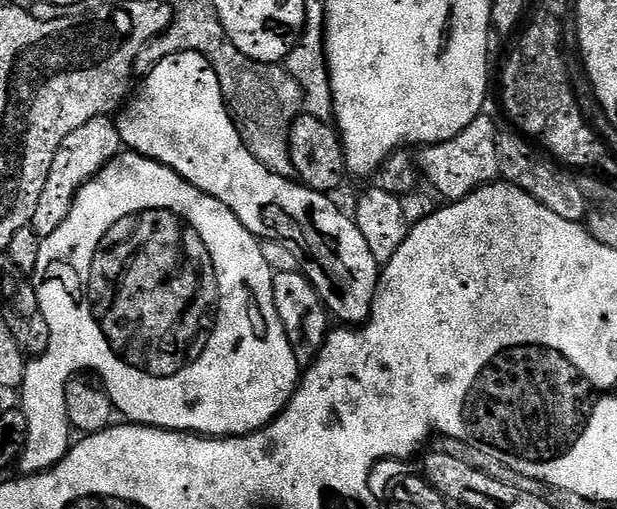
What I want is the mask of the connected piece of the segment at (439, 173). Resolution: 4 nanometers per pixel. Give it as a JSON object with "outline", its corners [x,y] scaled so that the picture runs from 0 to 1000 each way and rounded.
{"outline":[[[776,226],[739,265],[705,285],[687,285],[674,301],[674,332],[707,377],[718,397],[744,395],[786,363],[802,361],[810,348],[810,305],[804,305],[810,253],[789,226]]]}

